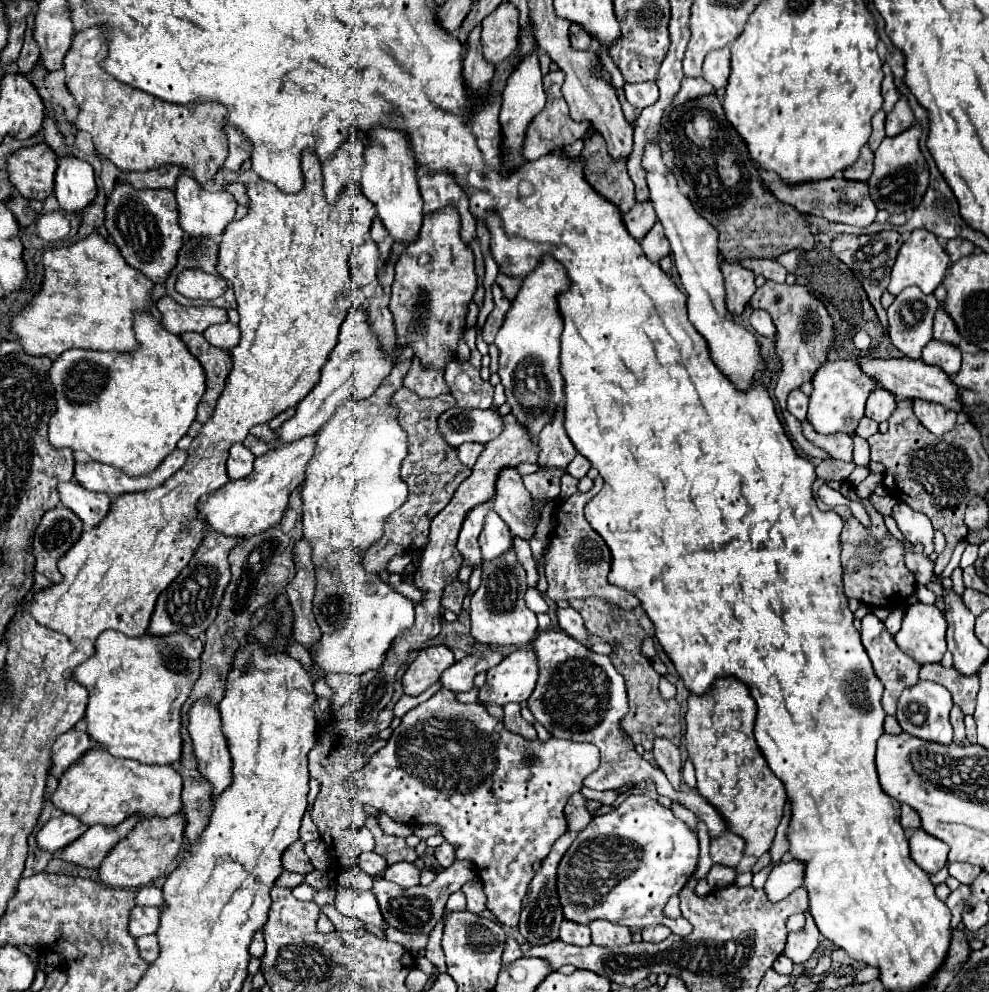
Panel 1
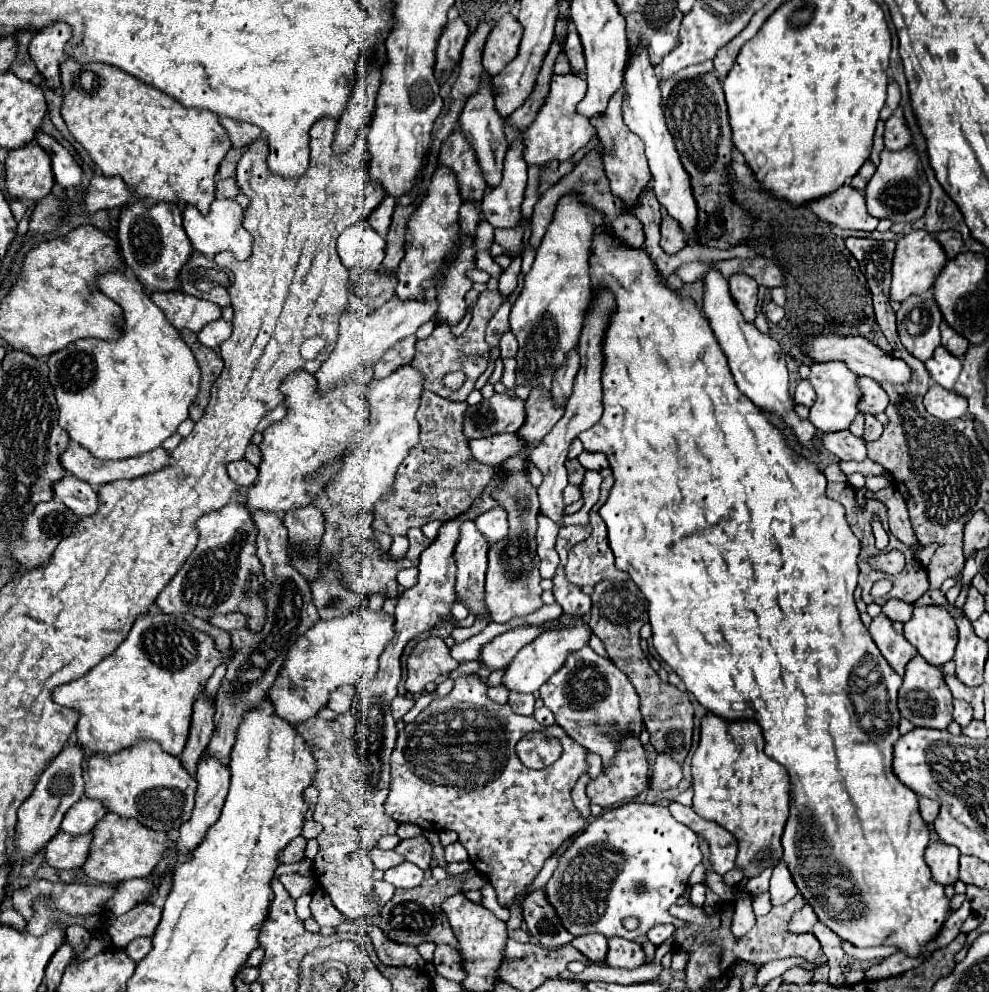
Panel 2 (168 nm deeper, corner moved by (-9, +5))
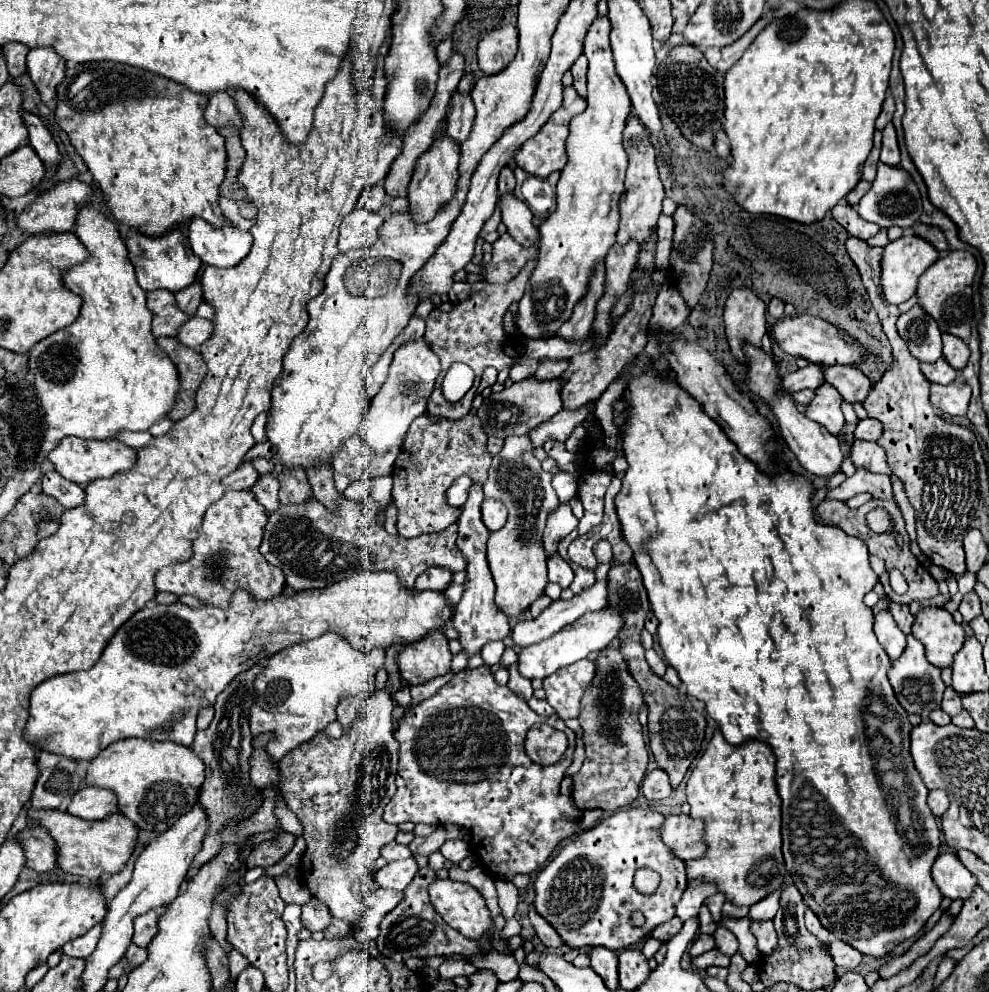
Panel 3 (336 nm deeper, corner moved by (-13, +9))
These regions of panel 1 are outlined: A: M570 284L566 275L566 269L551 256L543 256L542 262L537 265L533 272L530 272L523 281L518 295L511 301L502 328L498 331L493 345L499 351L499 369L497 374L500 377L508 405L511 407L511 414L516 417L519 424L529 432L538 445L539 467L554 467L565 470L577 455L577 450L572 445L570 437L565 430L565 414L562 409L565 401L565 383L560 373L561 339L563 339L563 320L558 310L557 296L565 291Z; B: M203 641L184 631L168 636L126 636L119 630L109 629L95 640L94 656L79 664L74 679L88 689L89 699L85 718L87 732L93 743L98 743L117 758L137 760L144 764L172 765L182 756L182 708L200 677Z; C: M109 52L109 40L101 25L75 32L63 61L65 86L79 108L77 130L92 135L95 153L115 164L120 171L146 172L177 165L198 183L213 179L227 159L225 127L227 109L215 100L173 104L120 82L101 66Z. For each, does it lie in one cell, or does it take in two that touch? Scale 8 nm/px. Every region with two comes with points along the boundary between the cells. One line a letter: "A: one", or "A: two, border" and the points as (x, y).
A: two, border (561, 408), (539, 432), (536, 441)
B: one
C: one

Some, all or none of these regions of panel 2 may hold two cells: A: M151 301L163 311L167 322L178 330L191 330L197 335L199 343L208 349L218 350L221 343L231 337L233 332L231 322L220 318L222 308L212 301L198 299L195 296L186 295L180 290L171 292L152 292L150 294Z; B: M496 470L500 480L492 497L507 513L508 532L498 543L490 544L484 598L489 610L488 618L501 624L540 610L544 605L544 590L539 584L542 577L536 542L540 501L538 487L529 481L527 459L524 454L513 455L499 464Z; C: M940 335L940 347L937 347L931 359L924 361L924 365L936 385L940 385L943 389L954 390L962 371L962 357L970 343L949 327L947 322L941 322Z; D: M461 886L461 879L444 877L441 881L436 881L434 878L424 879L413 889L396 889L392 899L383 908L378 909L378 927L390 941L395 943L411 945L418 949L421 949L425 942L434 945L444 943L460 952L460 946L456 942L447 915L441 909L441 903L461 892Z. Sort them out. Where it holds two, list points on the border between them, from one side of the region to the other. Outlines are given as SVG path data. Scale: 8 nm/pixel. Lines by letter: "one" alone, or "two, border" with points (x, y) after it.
A: two, border (220, 318), (211, 320), (195, 333)
B: one
C: two, border (940, 346), (951, 353), (961, 358)
D: one

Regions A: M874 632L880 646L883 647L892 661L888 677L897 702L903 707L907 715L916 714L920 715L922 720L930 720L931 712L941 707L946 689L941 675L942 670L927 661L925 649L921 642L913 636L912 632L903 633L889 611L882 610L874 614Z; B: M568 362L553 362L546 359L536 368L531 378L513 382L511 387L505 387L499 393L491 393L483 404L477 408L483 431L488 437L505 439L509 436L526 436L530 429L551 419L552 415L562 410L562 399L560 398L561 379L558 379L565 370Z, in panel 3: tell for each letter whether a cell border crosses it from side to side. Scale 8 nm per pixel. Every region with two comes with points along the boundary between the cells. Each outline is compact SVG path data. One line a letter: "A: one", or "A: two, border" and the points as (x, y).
A: two, border (906, 634), (902, 652), (892, 661)
B: two, border (532, 375), (538, 380), (557, 378)

